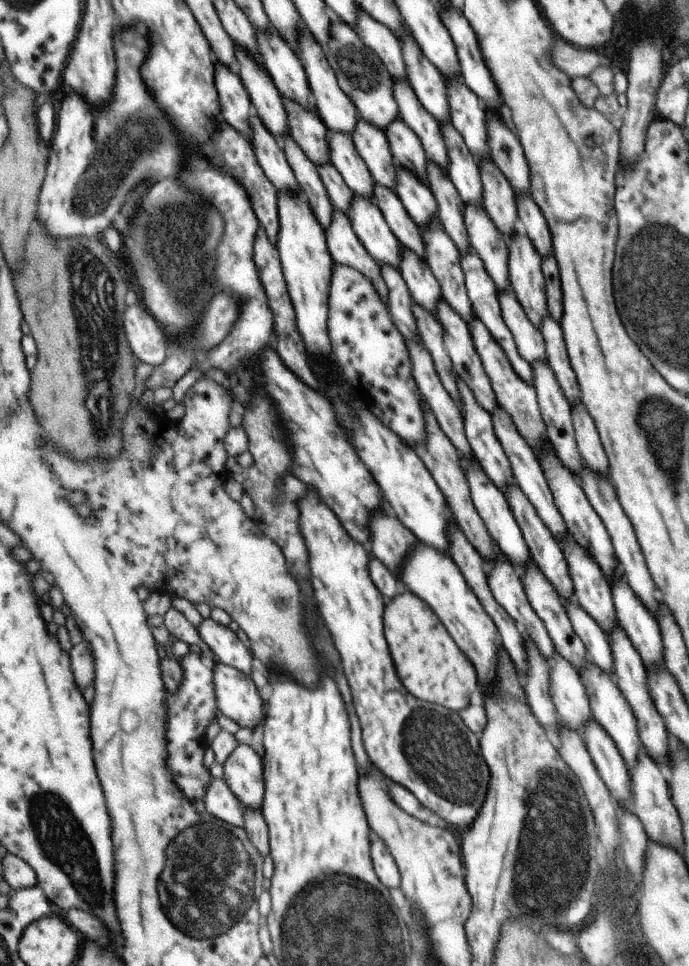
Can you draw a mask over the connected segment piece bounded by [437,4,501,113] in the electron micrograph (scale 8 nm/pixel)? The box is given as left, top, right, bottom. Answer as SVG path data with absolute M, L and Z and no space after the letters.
M447 4L438 10L438 17L453 41L459 63L459 76L478 96L487 112L501 112L499 96L483 62L475 33L458 6Z

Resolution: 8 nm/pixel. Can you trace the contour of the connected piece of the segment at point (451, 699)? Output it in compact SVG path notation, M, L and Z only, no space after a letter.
M401 590L391 599L391 604L385 606L383 634L391 656L395 656L399 676L405 678L403 686L407 692L419 700L440 704L452 711L461 711L469 706L469 696L474 690L479 690L474 665L453 642L430 605L419 600L413 593Z

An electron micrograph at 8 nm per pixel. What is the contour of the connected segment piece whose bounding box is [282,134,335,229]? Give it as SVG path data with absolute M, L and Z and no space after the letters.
M291 134L285 136L282 142L291 168L300 182L299 188L314 209L323 228L328 229L333 220L335 208L319 174L317 164L310 159L310 156L307 156L304 148L301 148Z

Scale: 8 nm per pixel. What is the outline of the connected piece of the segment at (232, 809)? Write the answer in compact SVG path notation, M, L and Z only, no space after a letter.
M225 779L214 780L207 789L204 798L207 812L222 821L244 828L246 825L246 808L235 796Z

